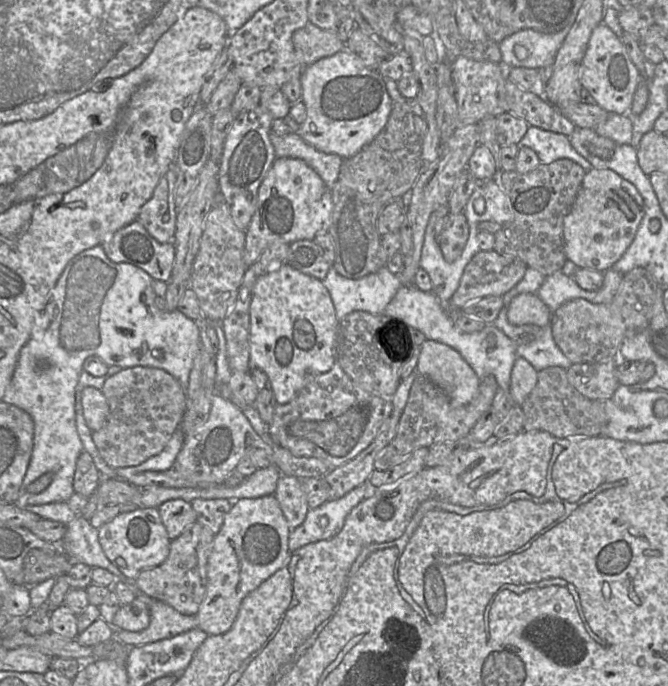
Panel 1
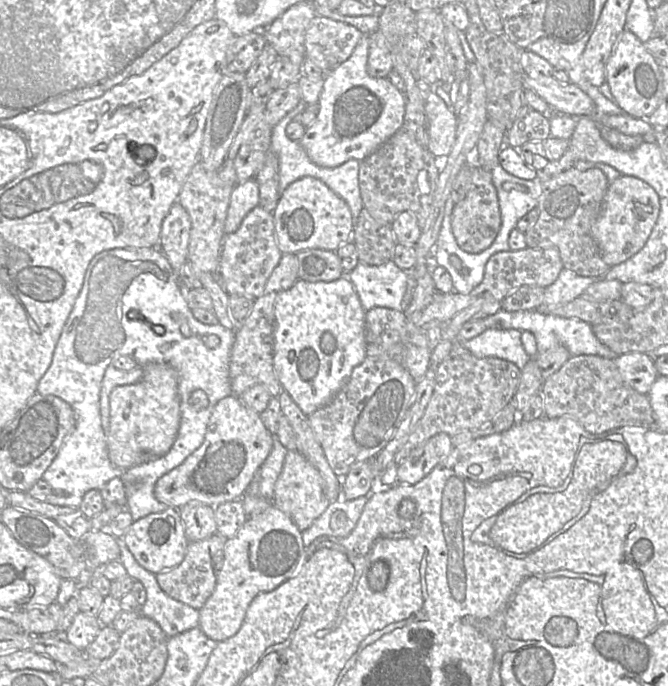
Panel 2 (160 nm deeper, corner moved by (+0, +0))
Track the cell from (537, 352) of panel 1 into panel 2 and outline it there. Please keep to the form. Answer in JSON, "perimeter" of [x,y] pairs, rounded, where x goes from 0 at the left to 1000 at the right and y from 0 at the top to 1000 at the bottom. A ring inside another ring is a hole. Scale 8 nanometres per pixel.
{"perimeter":[[[746,453],[725,465],[728,480],[771,480],[798,485],[804,497],[805,515],[814,515],[826,507],[843,504],[855,519],[895,517],[904,522],[919,523],[925,517],[915,512],[891,490],[886,474],[862,464],[844,464],[825,458],[813,458],[807,453]]]}

